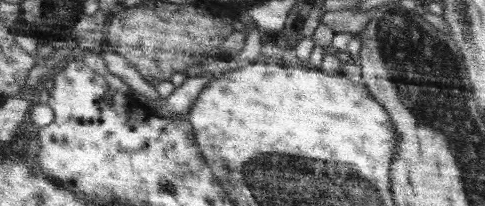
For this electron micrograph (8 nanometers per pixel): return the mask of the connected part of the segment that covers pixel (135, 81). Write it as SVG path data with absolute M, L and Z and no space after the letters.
M104 50L104 52L102 52L102 60L104 60L108 72L110 72L112 76L118 76L118 78L120 78L126 86L130 86L132 90L142 92L144 96L148 96L148 98L152 98L152 100L162 100L160 94L156 92L156 88L150 86L150 84L146 82L146 78L142 78L142 74L138 72L138 68L136 68L132 62L128 62L128 58L124 58L124 56L118 54L118 52L108 52L108 50Z

